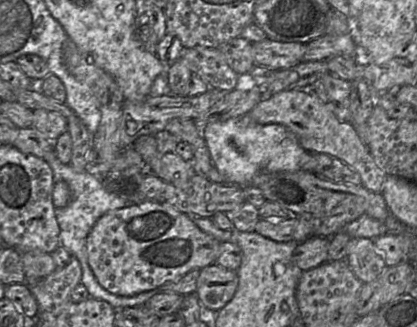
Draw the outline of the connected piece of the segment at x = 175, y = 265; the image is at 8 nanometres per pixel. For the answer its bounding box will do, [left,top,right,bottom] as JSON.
[86,200,220,296]

